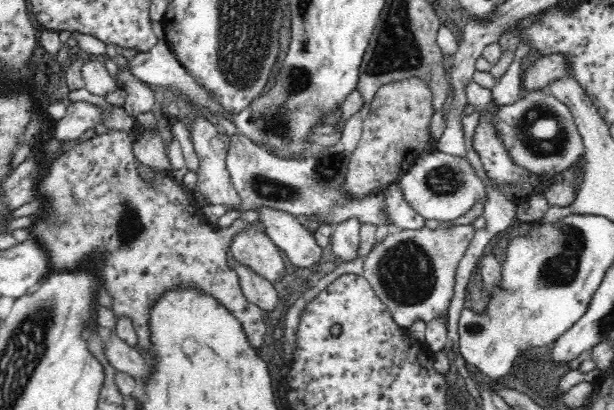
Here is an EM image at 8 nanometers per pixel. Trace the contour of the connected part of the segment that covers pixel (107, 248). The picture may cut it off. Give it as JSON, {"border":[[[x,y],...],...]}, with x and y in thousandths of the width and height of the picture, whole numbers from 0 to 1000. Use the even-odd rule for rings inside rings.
{"border":[[[176,315],[173,324],[158,327],[148,339],[107,351],[104,373],[77,402],[77,417],[64,441],[64,476],[72,483],[72,532],[67,527],[67,539],[50,554],[50,568],[57,585],[73,600],[83,663],[117,659],[142,634],[151,634],[158,663],[168,678],[171,710],[184,727],[181,754],[186,771],[191,780],[197,773],[213,778],[225,817],[223,846],[238,866],[249,856],[243,776],[252,744],[249,734],[285,705],[318,705],[349,729],[389,785],[401,832],[420,861],[428,851],[435,817],[432,763],[397,720],[389,663],[373,646],[373,605],[379,583],[402,559],[410,554],[414,563],[435,573],[435,556],[428,551],[428,541],[407,544],[393,532],[386,532],[371,554],[329,541],[327,515],[318,505],[314,473],[303,473],[295,461],[293,444],[282,439],[277,417],[252,417],[252,451],[236,451],[221,415],[226,393],[215,361],[221,334],[223,324],[218,320]],[[169,620],[173,639],[164,639],[161,627]]]}

